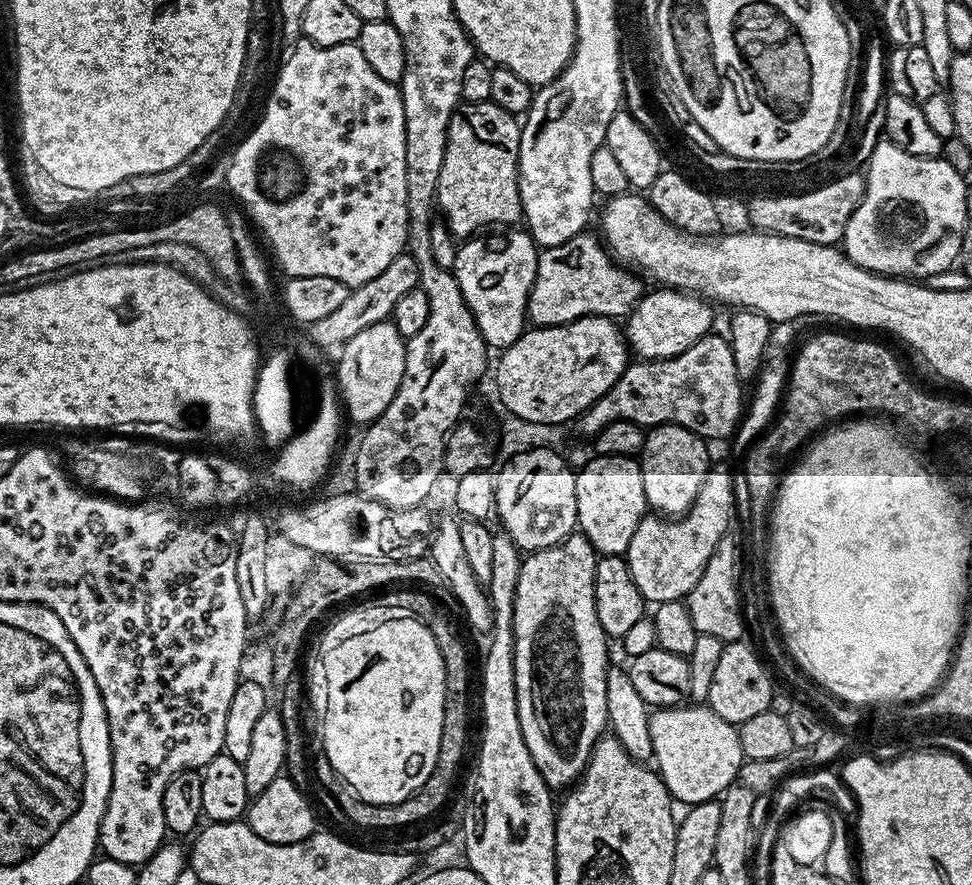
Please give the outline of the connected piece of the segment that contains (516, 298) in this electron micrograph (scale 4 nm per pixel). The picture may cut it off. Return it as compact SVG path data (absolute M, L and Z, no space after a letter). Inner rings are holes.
M516 226L509 227L507 230L496 230L491 234L477 234L463 241L457 247L454 275L470 310L474 314L478 330L489 349L509 348L525 332L528 320L528 295L536 277L537 255L538 245L536 241L528 235L527 231Z

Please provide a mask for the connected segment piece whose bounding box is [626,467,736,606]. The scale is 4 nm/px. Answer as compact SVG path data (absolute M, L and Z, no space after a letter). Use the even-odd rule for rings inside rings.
M713 467L706 474L690 510L679 518L665 518L659 514L645 514L630 538L626 553L630 576L649 605L671 600L684 600L698 586L698 578L710 562L710 554L724 536L729 535L732 511L736 508L736 488L732 476Z

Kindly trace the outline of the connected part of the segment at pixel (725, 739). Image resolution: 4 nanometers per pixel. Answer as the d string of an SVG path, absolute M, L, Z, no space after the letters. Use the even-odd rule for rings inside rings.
M688 702L683 706L669 707L669 708L656 708L648 717L650 722L650 738L652 742L652 755L654 757L655 771L659 772L661 780L668 788L669 794L672 795L673 801L684 803L684 806L696 805L704 803L707 800L716 800L721 794L727 790L734 782L734 778L738 774L738 770L743 766L745 757L742 750L742 744L739 741L739 734L737 732L737 725L726 722L726 718L718 718L718 714L714 714L714 710L705 706L700 702Z

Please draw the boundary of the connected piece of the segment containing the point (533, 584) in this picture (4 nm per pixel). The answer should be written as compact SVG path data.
M583 534L567 536L561 544L543 548L523 557L518 576L518 590L514 594L514 682L516 683L516 701L518 702L518 722L522 726L522 738L526 742L526 750L530 750L530 758L534 758L534 766L538 766L542 778L553 790L564 787L567 789L579 781L584 774L584 769L588 767L588 760L596 749L596 743L601 736L605 735L608 728L606 674L610 667L610 661L608 661L610 640L605 636L602 626L598 622L598 610L594 598L597 559L596 547Z

